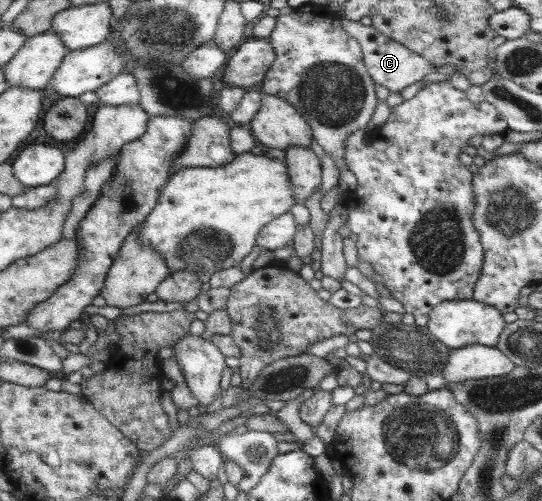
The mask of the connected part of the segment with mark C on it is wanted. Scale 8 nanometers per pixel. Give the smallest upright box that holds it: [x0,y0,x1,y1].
[341,17,436,92]

